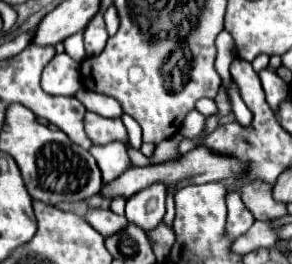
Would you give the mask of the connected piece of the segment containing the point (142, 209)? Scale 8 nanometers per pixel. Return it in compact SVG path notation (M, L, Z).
M156 183L148 189L138 191L126 201L126 219L140 229L154 231L166 213L166 187L162 183Z

